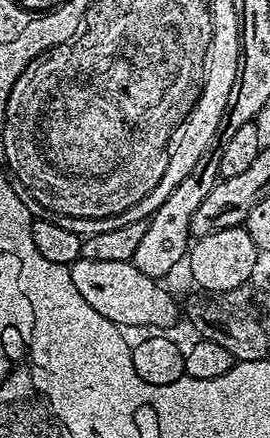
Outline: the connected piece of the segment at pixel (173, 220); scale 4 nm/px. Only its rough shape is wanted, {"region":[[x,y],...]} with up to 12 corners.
{"region":[[219,149],[173,187],[133,258],[162,279],[188,256],[191,220],[221,180]]}

